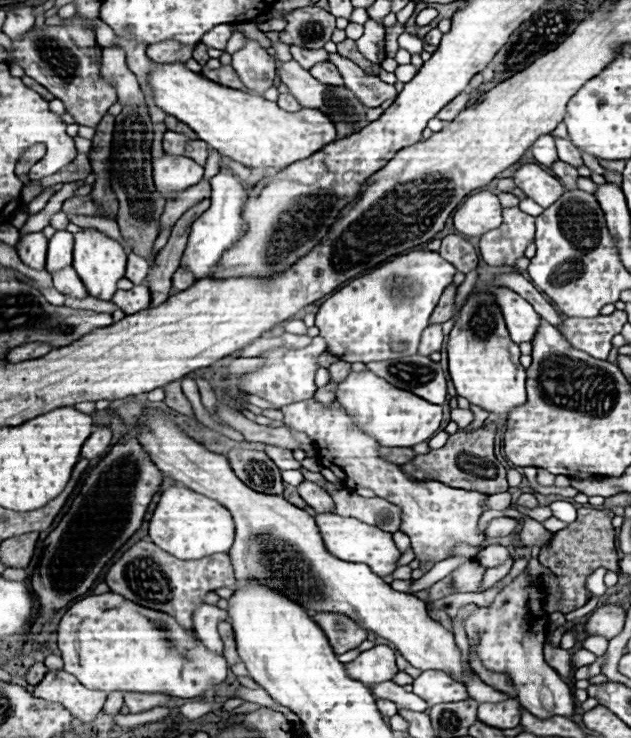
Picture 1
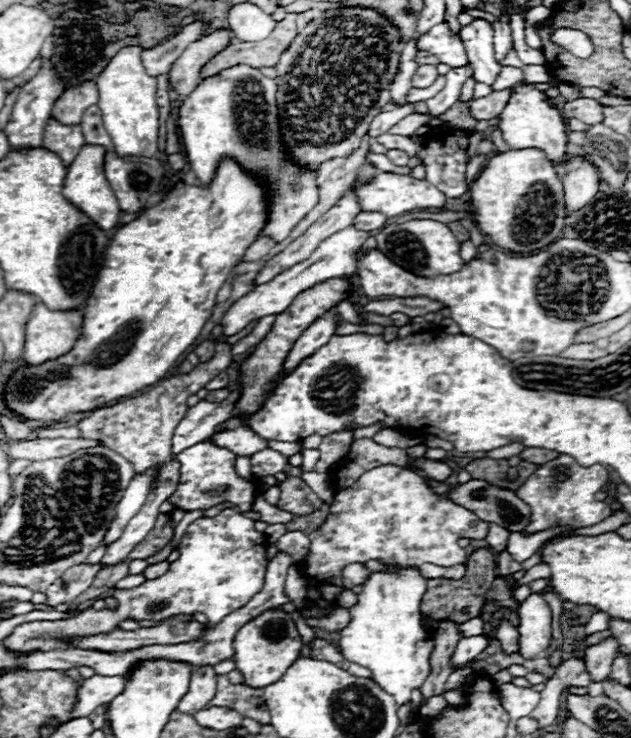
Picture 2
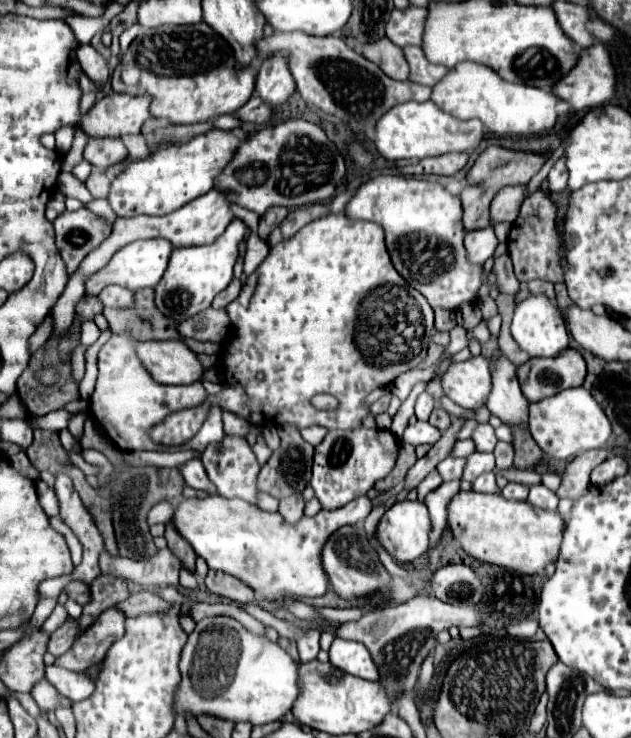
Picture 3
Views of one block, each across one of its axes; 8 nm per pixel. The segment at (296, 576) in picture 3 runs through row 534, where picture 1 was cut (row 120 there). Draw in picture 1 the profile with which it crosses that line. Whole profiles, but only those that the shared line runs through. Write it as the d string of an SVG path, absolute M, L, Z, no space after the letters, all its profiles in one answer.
M182 62L160 64L160 68L150 72L148 82L154 90L156 104L166 114L186 122L200 140L208 142L208 146L248 168L282 170L292 162L310 158L336 140L336 128L322 112L308 108L286 112L276 102L262 96L214 84L212 80L190 72Z

